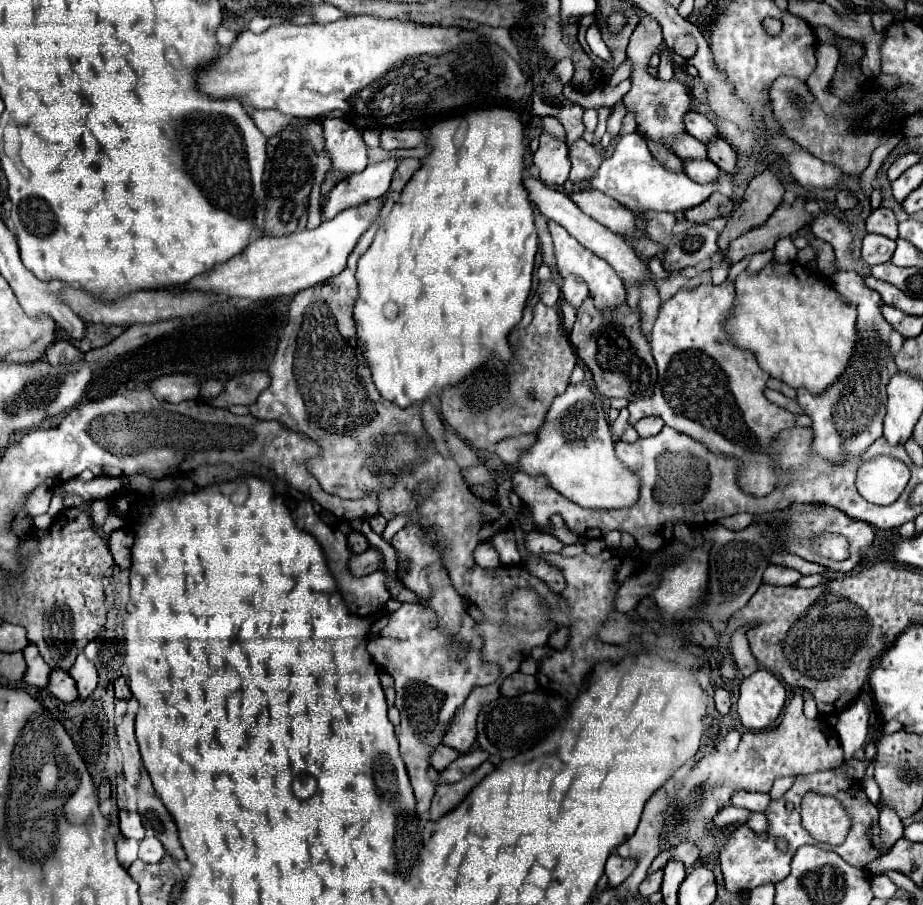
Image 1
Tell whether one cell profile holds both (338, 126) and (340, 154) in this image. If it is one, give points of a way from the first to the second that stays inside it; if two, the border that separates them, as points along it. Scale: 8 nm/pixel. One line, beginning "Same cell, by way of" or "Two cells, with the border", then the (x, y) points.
Same cell, by way of (330, 144)

